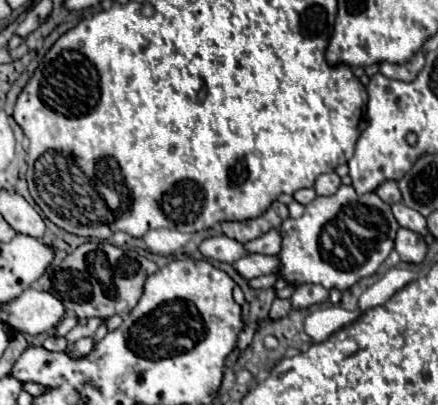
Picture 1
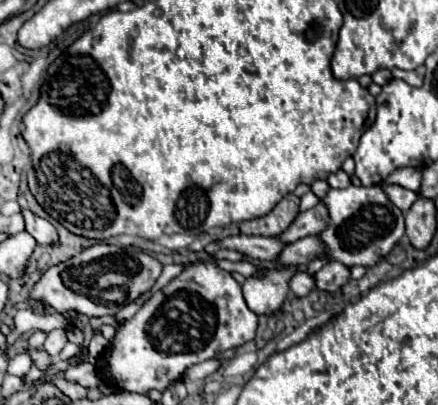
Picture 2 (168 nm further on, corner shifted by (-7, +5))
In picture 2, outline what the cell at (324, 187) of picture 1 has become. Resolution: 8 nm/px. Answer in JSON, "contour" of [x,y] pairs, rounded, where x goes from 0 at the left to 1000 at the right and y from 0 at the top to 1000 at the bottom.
{"contour":[[[772,417],[767,427],[758,427],[758,432],[749,437],[749,452],[753,452],[753,462],[763,462],[763,467],[785,467],[785,462],[799,457],[799,432],[795,432],[790,422]]]}

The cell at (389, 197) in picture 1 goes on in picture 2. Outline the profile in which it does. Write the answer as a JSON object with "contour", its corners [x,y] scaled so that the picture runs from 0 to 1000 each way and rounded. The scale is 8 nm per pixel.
{"contour":[[[918,412],[918,417],[904,417],[900,427],[890,427],[881,437],[881,452],[904,452],[904,457],[918,457],[918,462],[954,477],[959,452],[963,452],[959,432],[963,432],[963,422],[950,412]]]}

